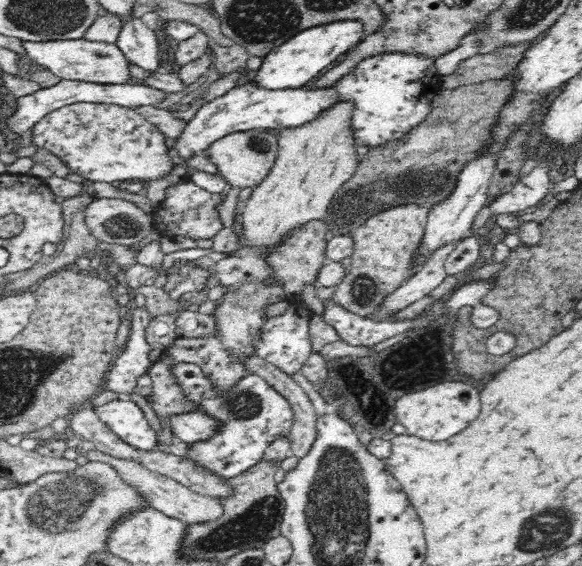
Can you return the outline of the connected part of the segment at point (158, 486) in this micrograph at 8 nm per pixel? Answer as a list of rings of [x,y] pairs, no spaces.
[[[96,449],[90,451],[87,454],[87,458],[89,461],[110,463],[110,466],[114,466],[118,474],[125,478],[125,481],[128,481],[130,485],[137,485],[137,488],[141,489],[141,493],[148,497],[149,505],[152,508],[165,513],[168,517],[176,517],[180,521],[184,521],[186,525],[213,524],[213,521],[220,520],[225,515],[225,508],[220,498],[212,498],[196,493],[189,487],[182,485],[179,481],[176,481],[176,479],[152,472],[140,463],[136,463],[136,461],[118,459]]]

